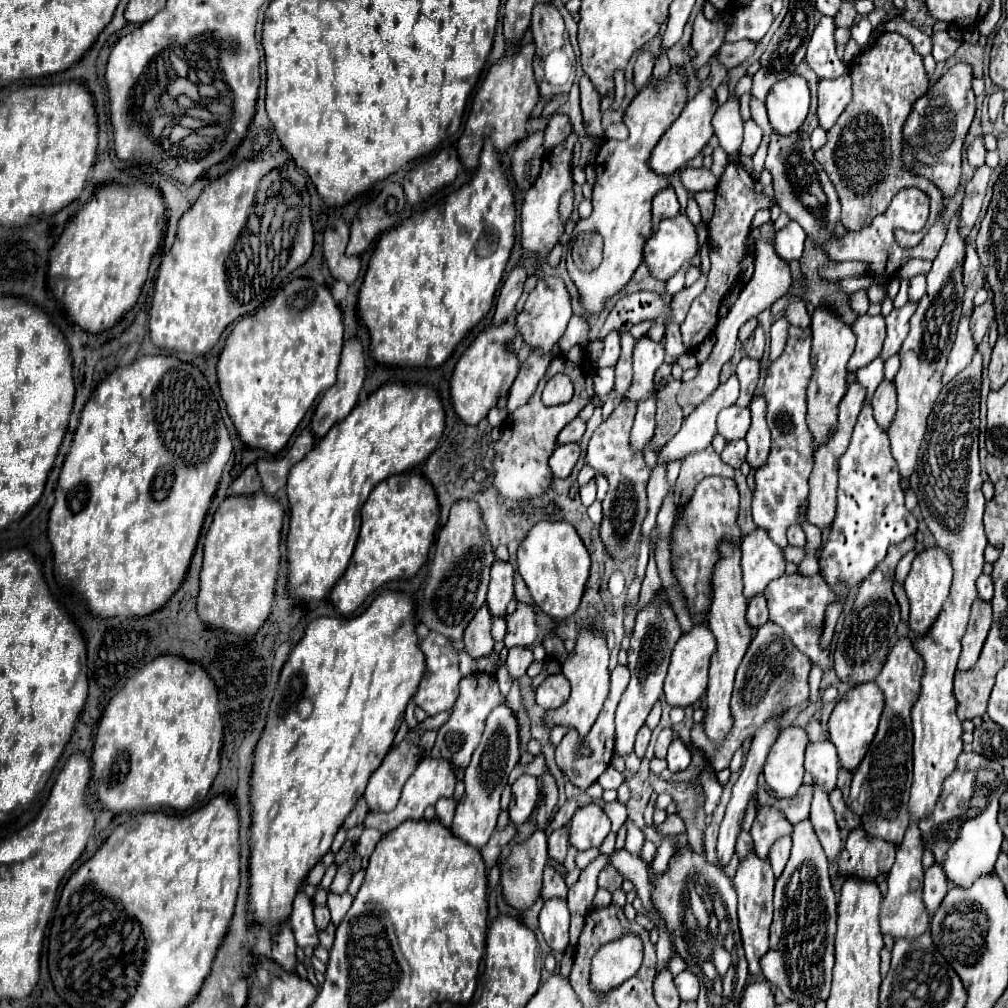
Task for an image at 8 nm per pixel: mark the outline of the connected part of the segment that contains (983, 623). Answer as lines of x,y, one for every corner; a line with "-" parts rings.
975,599
973,607
971,607
971,617
969,617
967,631
965,631
963,639
961,639
963,651
961,651
957,669
965,671
965,669
971,669
977,663
981,647
983,647
983,643
987,639
989,627
991,627
991,603

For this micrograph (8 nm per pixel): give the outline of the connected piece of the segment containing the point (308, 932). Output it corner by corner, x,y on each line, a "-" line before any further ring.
303,891
297,893
297,897
293,901
293,913
291,913
289,925
295,933
297,945
301,949
319,945
317,929
315,929
315,923
313,923
313,903
309,901
309,897

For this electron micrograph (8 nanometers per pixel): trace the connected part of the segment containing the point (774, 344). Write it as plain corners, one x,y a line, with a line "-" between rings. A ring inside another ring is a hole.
781,317
777,323
773,323
771,327
771,349
769,349
769,361
767,365
771,365
771,361
775,361
781,353
783,353
783,345
785,345
785,337
787,337
787,319

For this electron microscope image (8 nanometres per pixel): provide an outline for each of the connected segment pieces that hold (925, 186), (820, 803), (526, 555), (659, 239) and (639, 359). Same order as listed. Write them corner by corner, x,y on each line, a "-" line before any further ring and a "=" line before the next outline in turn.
881,33
871,47
861,51
851,61
849,75
853,81
851,103
841,113
839,121
827,131
827,143
815,153
815,159
821,163
835,185
841,203
841,223
847,231
859,231
863,229
863,223
871,223
873,217
889,207
893,195
901,189
917,187
927,193
931,201
927,225
919,233
895,233
895,239
903,249
915,247
937,219
937,209
943,201
935,185
905,171
901,163
901,127
909,117
915,101
929,87
923,59
913,51
913,45
903,35
=
813,785
813,787
815,789
813,789
813,801
811,801
811,823
825,849
827,859
835,863
841,851
841,837
839,837
839,827
835,823
835,813
829,803
829,793
819,785
=
547,519
535,523
519,545
517,565
519,575
523,577
535,605
543,613
561,621
577,611
585,591
585,583
589,579
591,559
573,525
569,525
567,521
547,521
=
685,213
663,219
645,243
645,263
655,279
667,281
697,251
697,233
=
641,337
635,345
633,353
633,383
627,389
625,399
633,403
645,401
645,397
653,395
657,391
655,373
663,365
663,347
661,343
653,343
647,337

